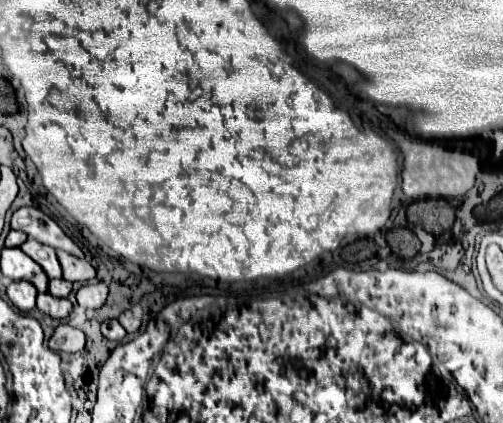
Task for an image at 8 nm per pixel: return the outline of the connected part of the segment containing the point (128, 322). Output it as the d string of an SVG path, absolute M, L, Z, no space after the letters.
M125 311L125 313L121 313L117 319L121 321L121 325L125 327L125 331L127 331L127 333L135 333L135 331L141 327L141 321L139 321L139 319L135 319L131 311Z

